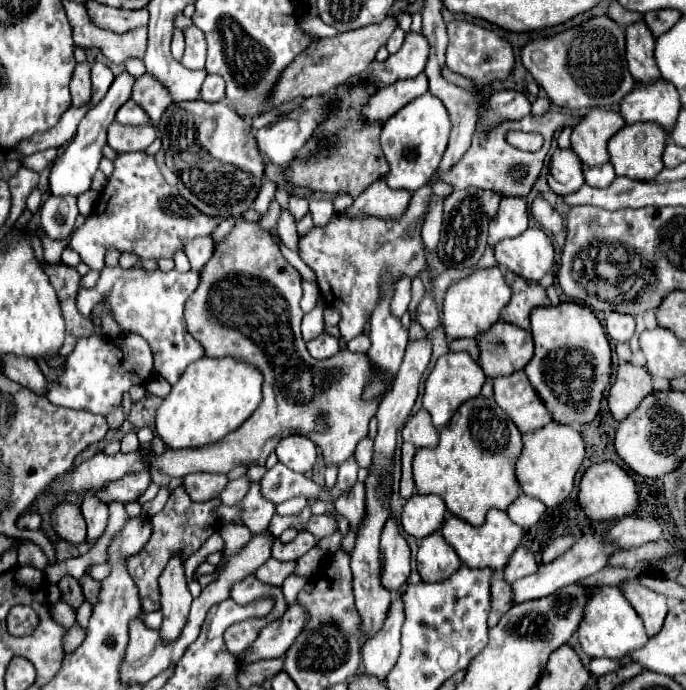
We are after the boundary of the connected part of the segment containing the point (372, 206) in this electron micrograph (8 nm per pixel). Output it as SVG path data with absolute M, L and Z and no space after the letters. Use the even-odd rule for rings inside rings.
M378 178L370 184L352 204L348 214L372 214L380 218L398 218L410 200L408 190L394 190L386 184L386 178Z

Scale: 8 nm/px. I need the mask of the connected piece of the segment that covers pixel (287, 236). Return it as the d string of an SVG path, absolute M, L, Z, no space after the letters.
M282 212L280 220L278 220L278 234L280 240L294 252L298 252L298 232L296 232L296 224L290 216L290 212Z

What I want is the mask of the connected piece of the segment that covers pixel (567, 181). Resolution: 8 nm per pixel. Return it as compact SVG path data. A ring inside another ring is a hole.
M556 150L550 158L550 174L548 174L548 184L552 192L558 196L566 196L572 192L578 192L584 184L584 174L582 174L582 164L572 154L572 150Z

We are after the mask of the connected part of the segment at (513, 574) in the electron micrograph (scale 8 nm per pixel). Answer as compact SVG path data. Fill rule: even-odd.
M518 548L512 558L508 560L508 564L504 566L502 570L502 576L508 584L514 584L516 580L528 576L528 574L534 574L538 568L538 562L536 562L536 556L528 550L528 548Z

